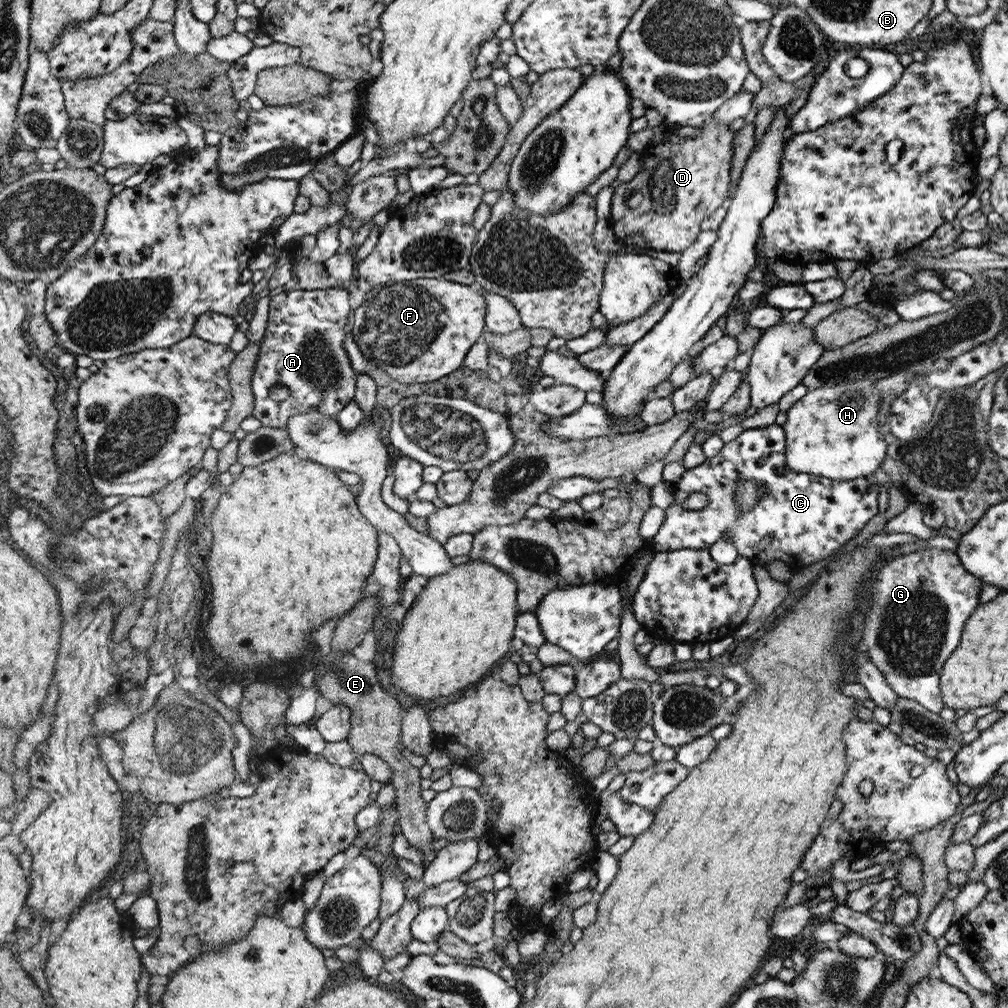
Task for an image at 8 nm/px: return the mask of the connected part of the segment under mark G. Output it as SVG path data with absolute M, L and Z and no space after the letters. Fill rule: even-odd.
M926 548L896 557L878 569L872 580L867 580L865 589L872 608L868 608L864 616L864 651L898 697L914 700L926 710L940 714L945 707L940 697L940 673L946 659L960 644L964 623L980 606L978 594L983 583L964 568L955 551L940 548Z

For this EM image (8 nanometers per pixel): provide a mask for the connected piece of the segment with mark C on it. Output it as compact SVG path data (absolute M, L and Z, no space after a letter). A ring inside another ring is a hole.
M778 422L767 427L743 430L740 436L725 443L716 456L704 459L702 464L694 468L686 469L681 479L671 486L674 504L664 510L664 521L651 538L655 552L709 549L714 542L723 538L732 542L738 554L748 558L754 565L766 566L772 560L783 560L797 570L838 554L846 542L858 536L868 520L879 513L878 487L867 477L837 481L812 473L792 472L786 464L785 432ZM740 479L756 481L765 490L762 501L747 512L743 512L734 499ZM696 492L708 497L708 506L700 510L684 509L683 502Z

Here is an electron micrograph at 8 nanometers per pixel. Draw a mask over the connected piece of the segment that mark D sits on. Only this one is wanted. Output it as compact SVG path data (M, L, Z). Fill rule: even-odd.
M708 118L700 128L702 132L692 137L671 135L668 140L652 145L642 152L642 168L628 182L615 187L611 199L609 221L617 239L623 244L635 245L644 250L666 250L682 253L699 239L700 225L722 202L728 198L730 184L730 156L734 131L729 124L720 124Z

